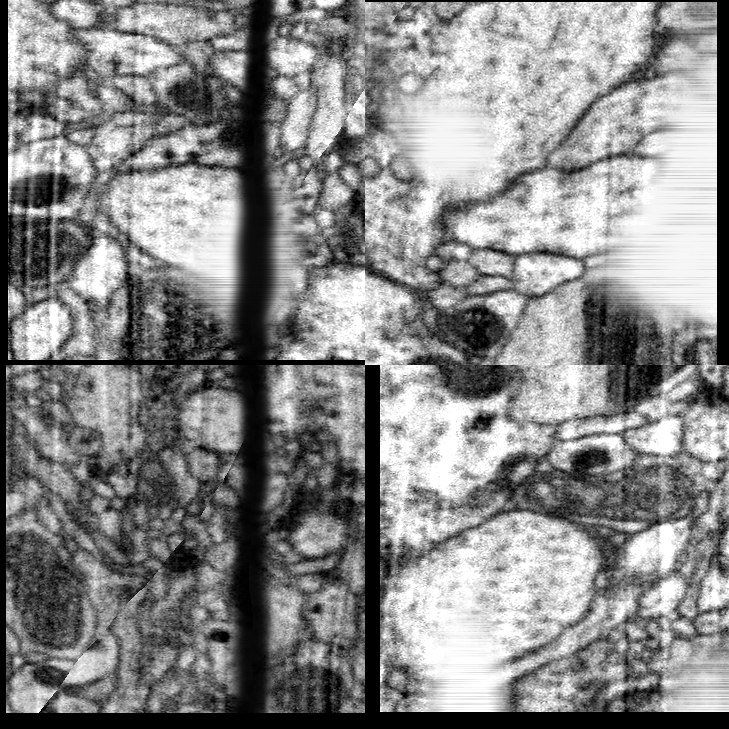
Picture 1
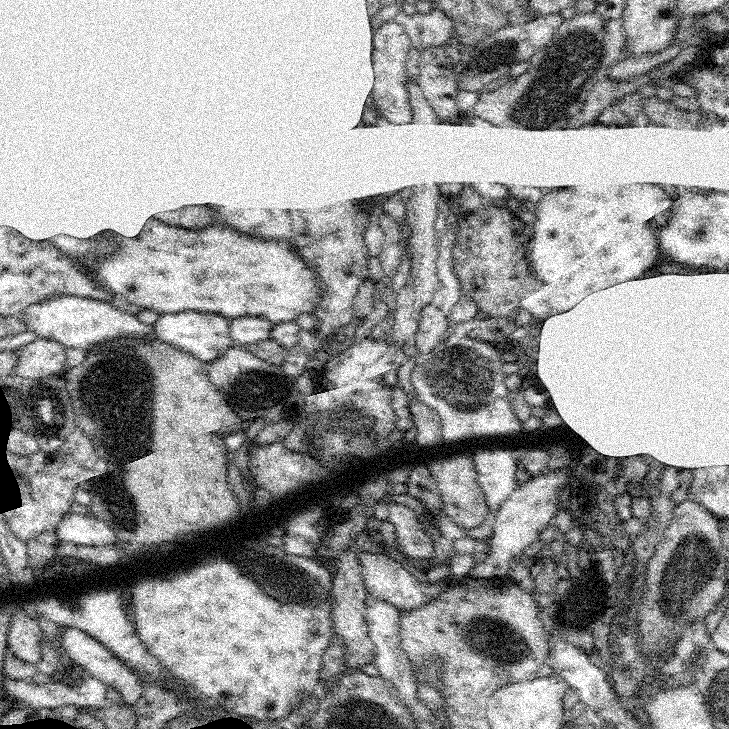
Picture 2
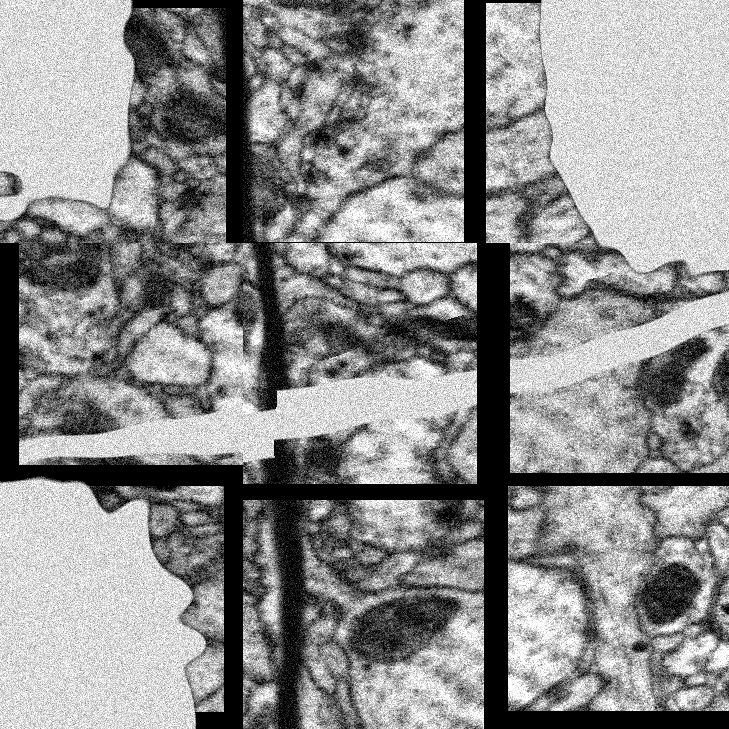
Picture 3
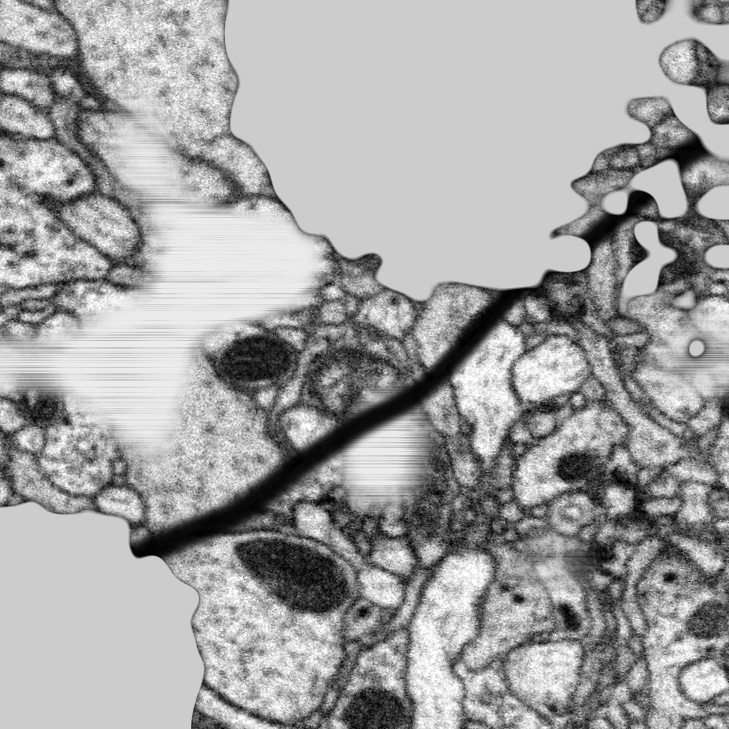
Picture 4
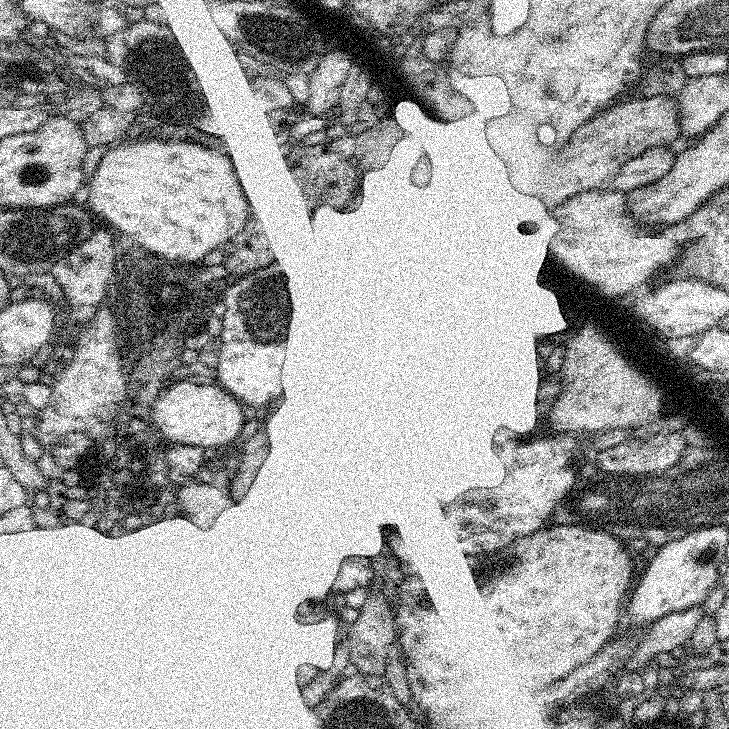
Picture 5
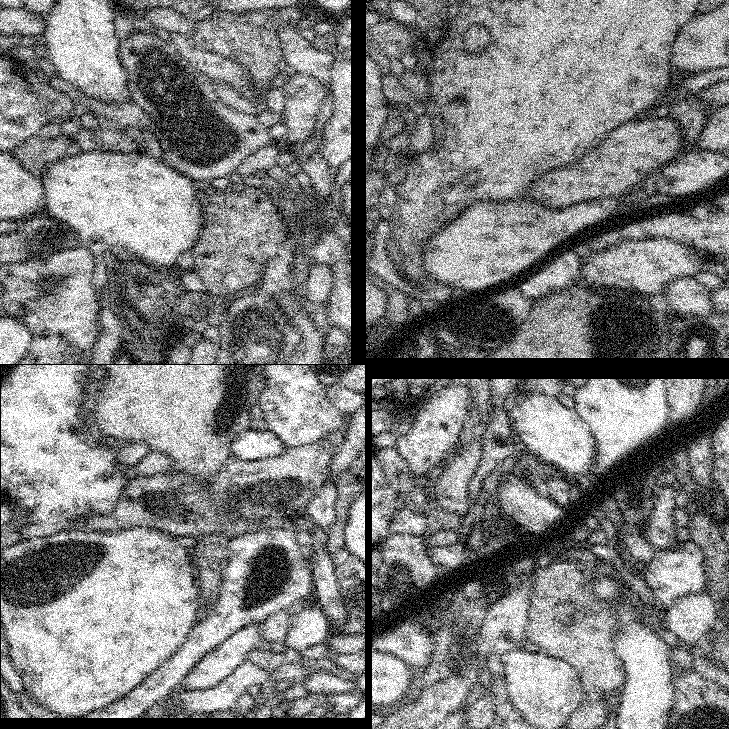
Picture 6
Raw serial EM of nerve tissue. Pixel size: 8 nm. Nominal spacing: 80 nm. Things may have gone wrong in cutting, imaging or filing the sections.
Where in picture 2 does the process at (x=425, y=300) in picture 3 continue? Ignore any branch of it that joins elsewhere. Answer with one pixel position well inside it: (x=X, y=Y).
(x=251, y=330)

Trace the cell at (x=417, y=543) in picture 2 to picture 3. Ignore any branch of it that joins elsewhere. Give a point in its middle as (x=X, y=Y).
(x=438, y=674)

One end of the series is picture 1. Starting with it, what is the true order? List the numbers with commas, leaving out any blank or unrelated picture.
1, 5, 2, 6, 4, 3

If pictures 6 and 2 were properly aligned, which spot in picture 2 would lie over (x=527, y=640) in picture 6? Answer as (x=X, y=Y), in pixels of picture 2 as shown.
(x=543, y=666)

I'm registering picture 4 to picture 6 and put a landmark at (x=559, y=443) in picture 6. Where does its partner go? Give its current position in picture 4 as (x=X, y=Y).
(x=537, y=385)

